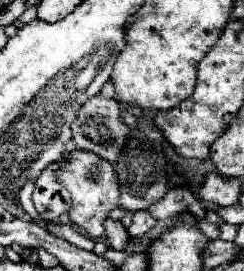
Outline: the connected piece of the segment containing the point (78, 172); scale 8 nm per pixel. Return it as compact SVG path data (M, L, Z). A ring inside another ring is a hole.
M73 150L69 160L63 162L59 168L59 182L71 192L73 196L73 206L69 210L69 218L89 236L105 236L103 222L109 218L109 212L117 208L119 202L119 184L117 184L117 174L111 166L111 162L89 154L81 150Z

